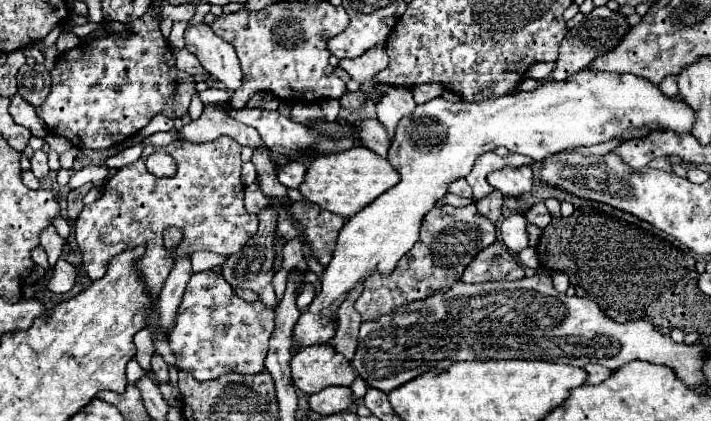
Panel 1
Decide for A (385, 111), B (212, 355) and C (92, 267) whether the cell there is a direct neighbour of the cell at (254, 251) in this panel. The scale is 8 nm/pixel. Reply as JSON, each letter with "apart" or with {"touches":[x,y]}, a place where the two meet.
{"A":"apart","B":{"touches":[227,281]},"C":{"touches":[257,226]}}

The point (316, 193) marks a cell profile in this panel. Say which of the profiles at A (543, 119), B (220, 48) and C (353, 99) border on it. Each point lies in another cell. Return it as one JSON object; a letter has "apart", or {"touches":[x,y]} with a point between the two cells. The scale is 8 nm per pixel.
{"A":{"touches":[383,191]},"B":"apart","C":"apart"}

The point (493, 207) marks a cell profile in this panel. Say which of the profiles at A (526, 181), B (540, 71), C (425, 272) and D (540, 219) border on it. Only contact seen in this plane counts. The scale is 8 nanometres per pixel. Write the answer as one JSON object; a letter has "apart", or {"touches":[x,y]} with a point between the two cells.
{"A":{"touches":[499,191]},"B":"apart","C":{"touches":[483,215]},"D":"apart"}

